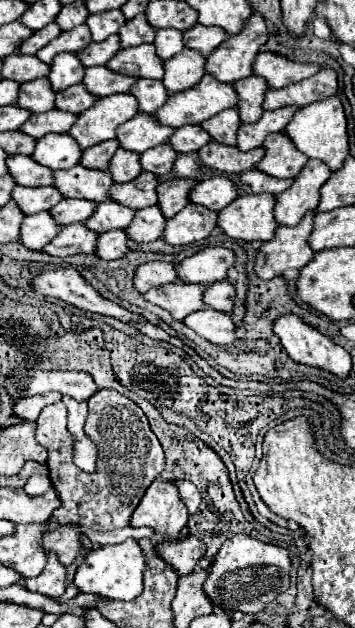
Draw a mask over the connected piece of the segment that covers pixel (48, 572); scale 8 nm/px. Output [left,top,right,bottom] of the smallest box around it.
[24,554,66,598]

